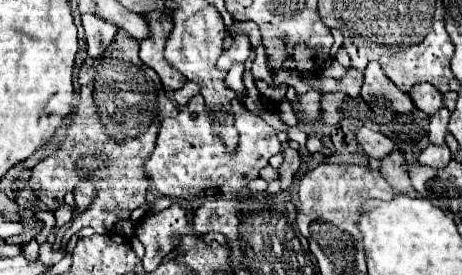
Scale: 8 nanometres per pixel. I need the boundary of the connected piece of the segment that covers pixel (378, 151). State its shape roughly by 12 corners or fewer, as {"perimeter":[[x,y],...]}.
{"perimeter":[[359,126],[355,140],[371,158],[383,158],[397,146],[381,132]]}

